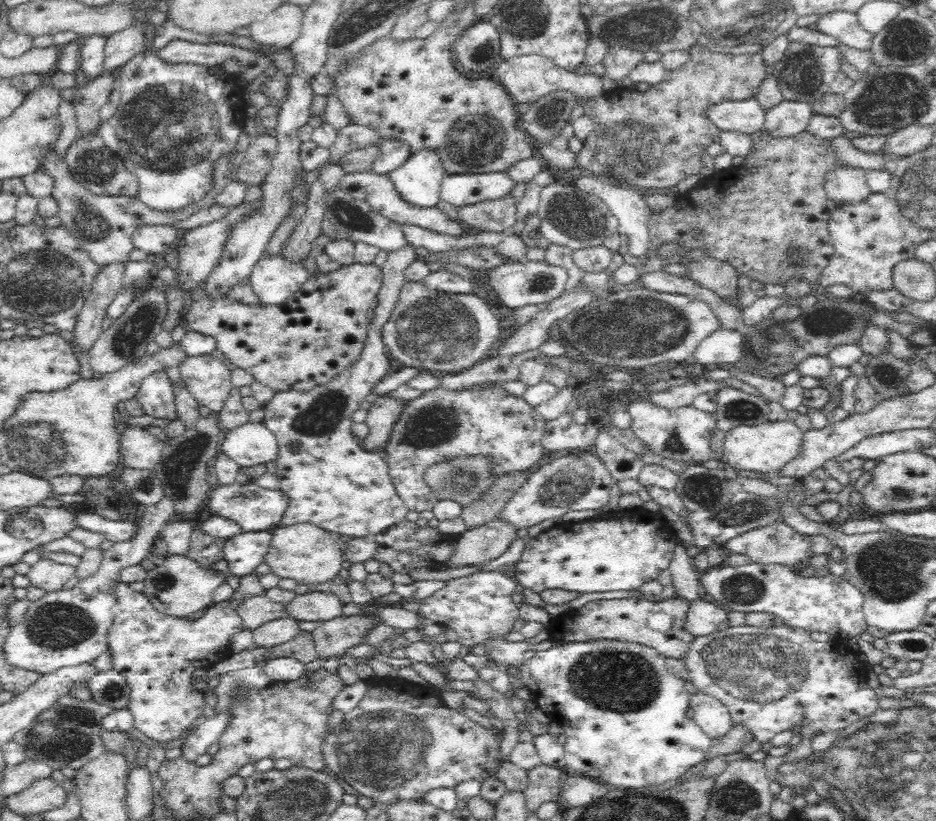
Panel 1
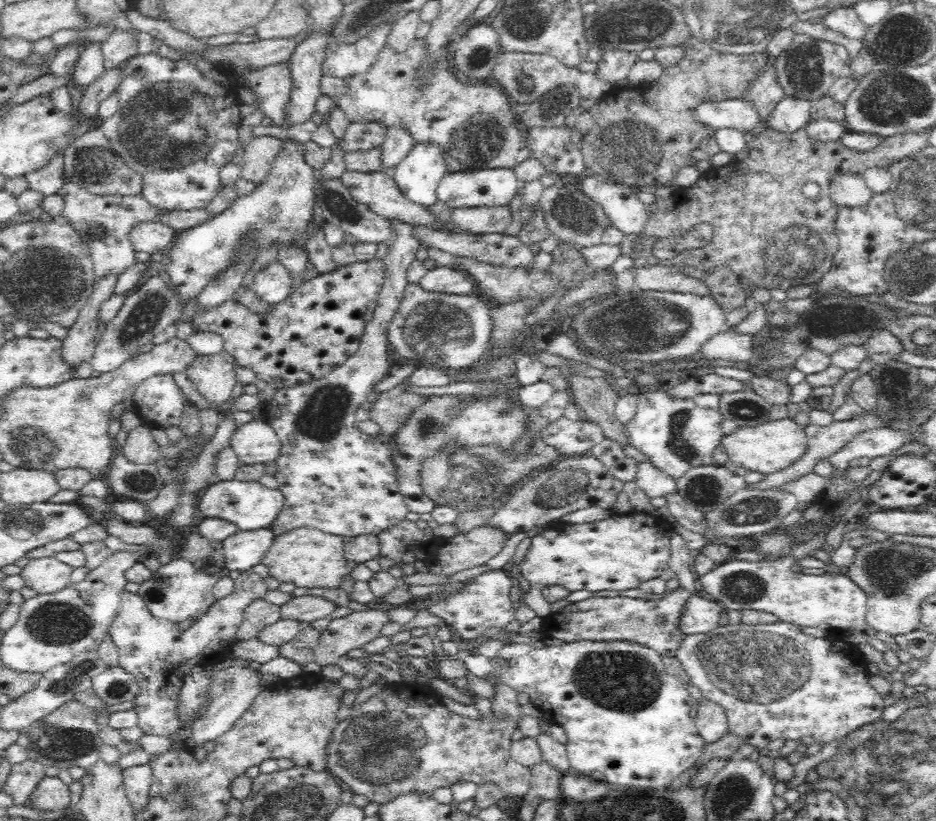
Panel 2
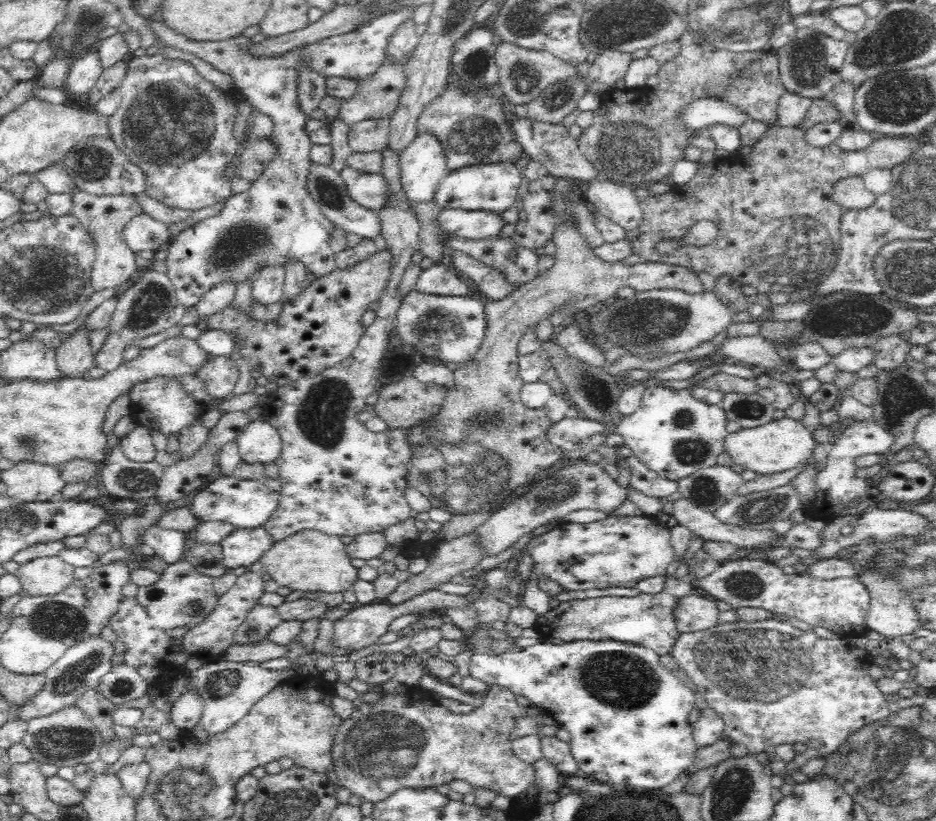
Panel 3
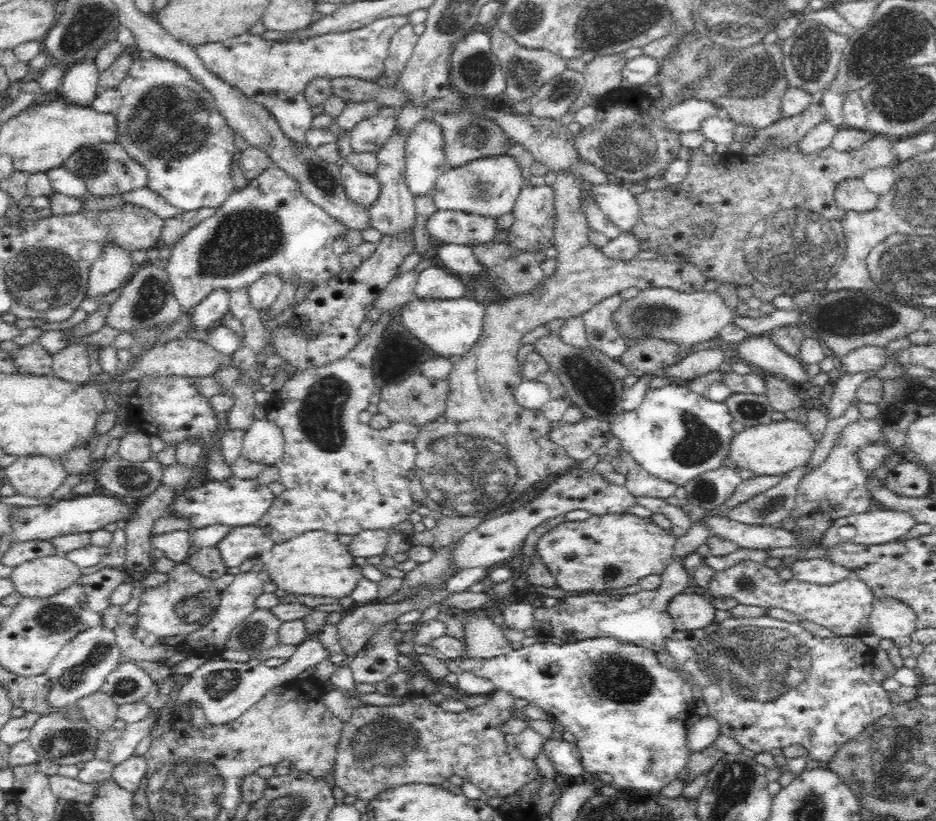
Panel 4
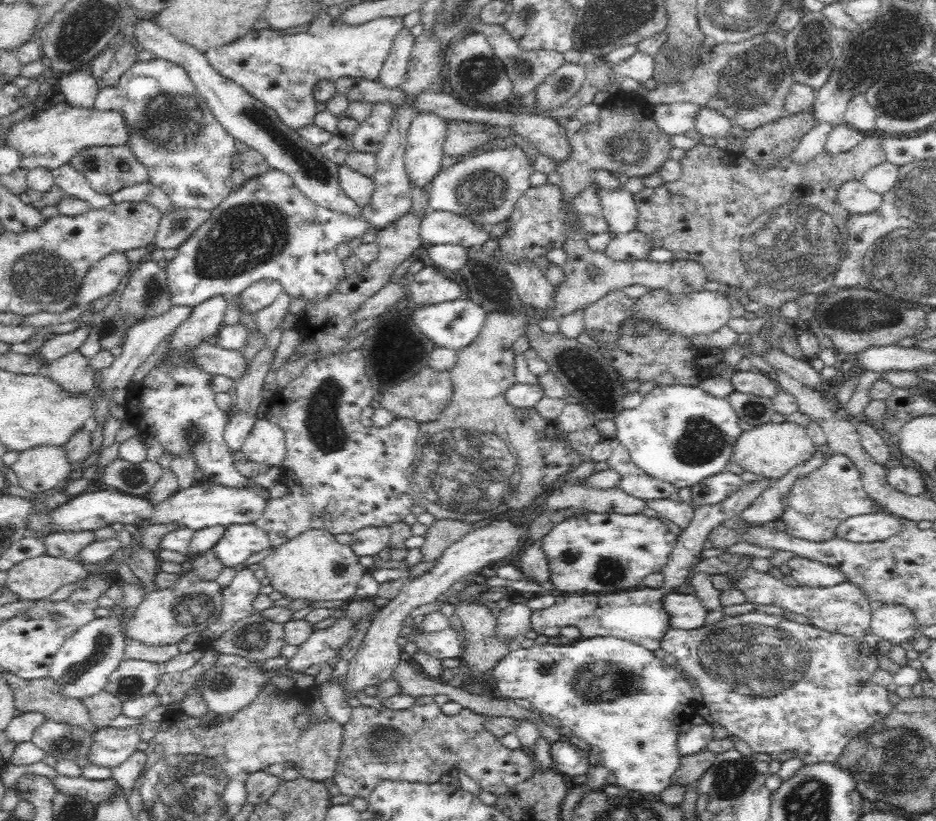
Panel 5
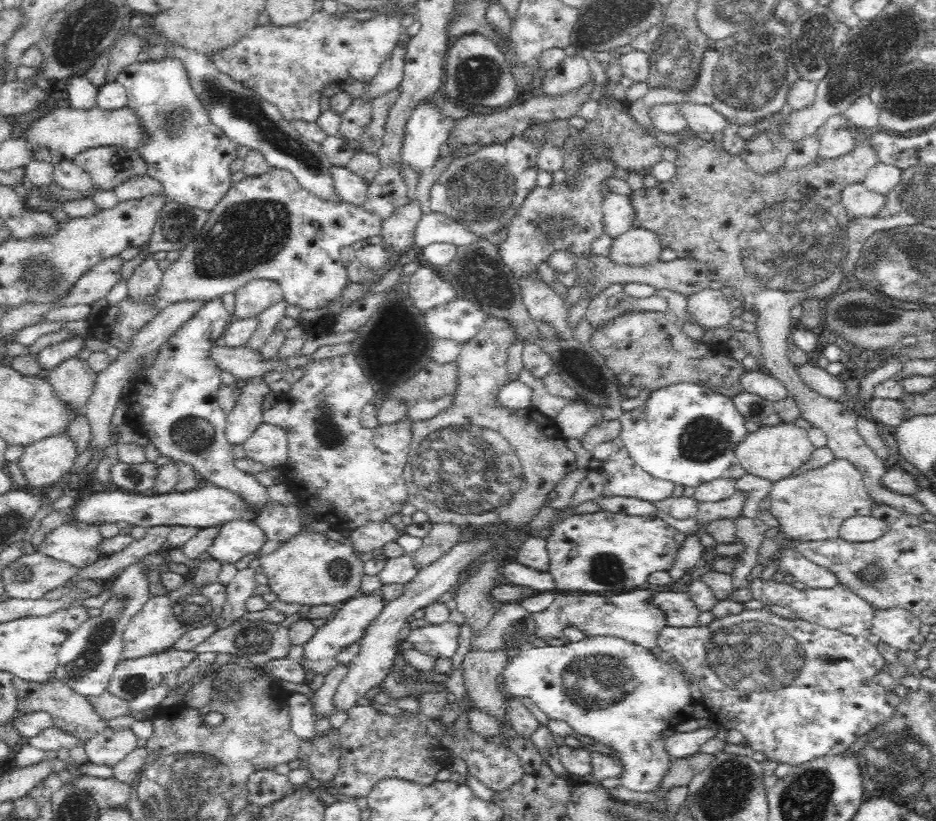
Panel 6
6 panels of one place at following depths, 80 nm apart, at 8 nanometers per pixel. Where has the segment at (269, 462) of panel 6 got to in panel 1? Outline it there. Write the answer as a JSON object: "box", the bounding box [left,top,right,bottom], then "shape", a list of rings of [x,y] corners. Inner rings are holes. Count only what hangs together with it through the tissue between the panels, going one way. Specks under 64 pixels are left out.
{"box":[220,421,278,468],"shape":[[[248,421],[238,428],[225,431],[220,444],[220,453],[242,468],[272,462],[276,460],[278,450],[277,438],[262,422]]]}

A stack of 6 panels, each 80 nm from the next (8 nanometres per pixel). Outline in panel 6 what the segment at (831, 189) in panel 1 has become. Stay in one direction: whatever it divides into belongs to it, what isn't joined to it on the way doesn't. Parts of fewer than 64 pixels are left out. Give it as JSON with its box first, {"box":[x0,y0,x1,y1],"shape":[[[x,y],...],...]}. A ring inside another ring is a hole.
{"box":[841,183,886,220],"shape":[[[863,183],[846,186],[841,193],[841,204],[852,220],[858,217],[876,216],[885,204],[886,196],[874,193]]]}

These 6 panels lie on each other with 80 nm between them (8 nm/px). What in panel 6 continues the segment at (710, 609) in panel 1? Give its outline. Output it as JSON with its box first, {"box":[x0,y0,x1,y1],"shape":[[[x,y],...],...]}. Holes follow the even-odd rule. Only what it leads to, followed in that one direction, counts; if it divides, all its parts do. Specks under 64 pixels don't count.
{"box":[651,592,701,628],"shape":[[[659,592],[651,601],[665,614],[668,626],[682,628],[698,625],[701,610],[687,592]]]}

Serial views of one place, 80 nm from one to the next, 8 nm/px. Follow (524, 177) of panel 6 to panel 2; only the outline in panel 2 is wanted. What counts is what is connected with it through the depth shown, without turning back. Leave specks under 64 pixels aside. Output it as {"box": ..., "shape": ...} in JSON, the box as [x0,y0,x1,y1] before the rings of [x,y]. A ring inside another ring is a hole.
{"box":[437,168,520,210],"shape":[[[508,168],[448,173],[437,187],[437,201],[442,202],[450,210],[478,206],[505,206],[510,203],[520,186],[520,181],[517,180],[513,170]]]}

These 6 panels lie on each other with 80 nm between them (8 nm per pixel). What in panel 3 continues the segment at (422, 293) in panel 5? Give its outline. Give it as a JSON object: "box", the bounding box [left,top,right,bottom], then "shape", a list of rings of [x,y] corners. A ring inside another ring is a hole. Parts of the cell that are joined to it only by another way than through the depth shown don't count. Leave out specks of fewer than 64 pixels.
{"box":[414,263,470,296],"shape":[[[438,263],[424,269],[414,287],[428,295],[467,296],[470,286],[458,273],[459,271],[449,264]]]}

